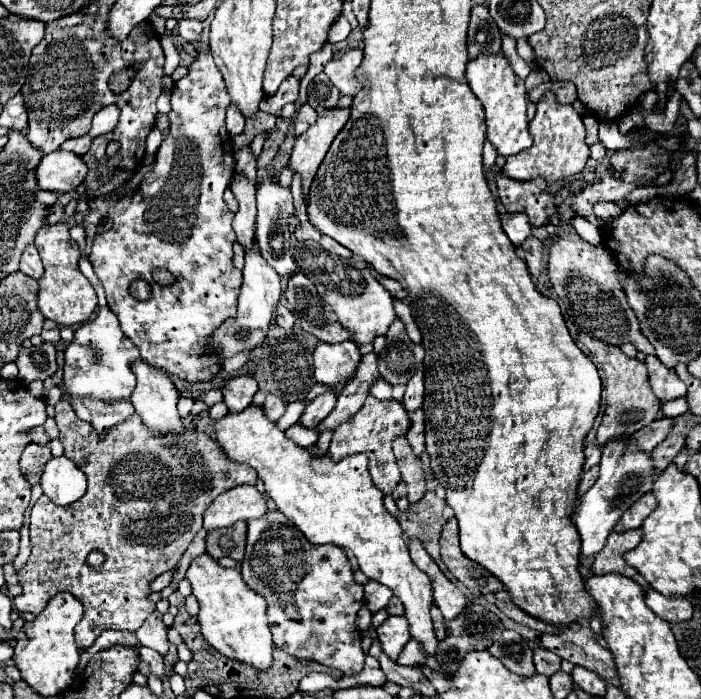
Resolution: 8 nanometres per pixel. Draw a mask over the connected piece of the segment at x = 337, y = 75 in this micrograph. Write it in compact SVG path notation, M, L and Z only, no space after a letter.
M351 49L343 57L331 59L325 65L325 75L339 89L341 95L355 95L355 93L359 93L361 85L355 79L353 71L359 67L361 59L363 59L363 51L361 49Z

